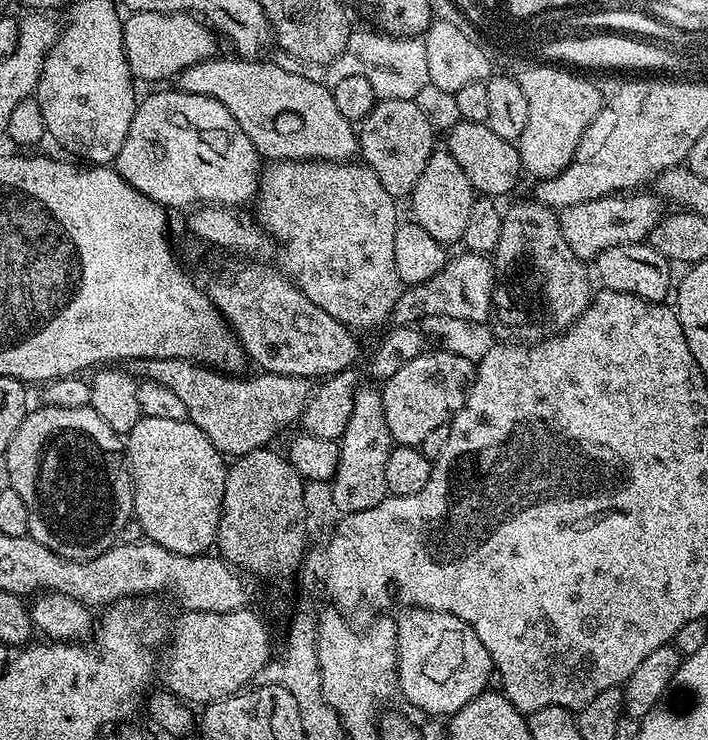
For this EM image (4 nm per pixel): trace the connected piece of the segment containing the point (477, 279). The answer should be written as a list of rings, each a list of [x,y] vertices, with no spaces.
[[[465,251],[463,255],[453,255],[434,278],[405,287],[392,311],[391,323],[396,326],[416,326],[435,316],[485,323],[493,315],[492,295],[496,289],[496,270],[488,256],[470,251]]]

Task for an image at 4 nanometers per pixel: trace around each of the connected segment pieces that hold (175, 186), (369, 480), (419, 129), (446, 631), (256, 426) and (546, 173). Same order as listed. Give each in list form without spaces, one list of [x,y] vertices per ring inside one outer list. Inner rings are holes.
[[[152,92],[141,99],[136,106],[129,134],[116,156],[114,167],[121,178],[146,198],[161,204],[166,210],[184,208],[192,210],[197,206],[244,206],[257,195],[262,171],[262,157],[255,146],[242,134],[242,126],[218,102],[202,94],[173,92]]]
[[[361,387],[357,391],[350,420],[338,443],[338,466],[330,481],[332,504],[337,508],[337,513],[347,514],[378,506],[378,502],[382,502],[385,496],[389,495],[386,486],[386,461],[389,460],[394,447],[390,426],[386,422],[384,398],[379,387]]]
[[[377,99],[368,116],[359,121],[358,152],[363,163],[378,174],[378,182],[382,182],[386,194],[393,198],[408,198],[414,186],[418,186],[418,178],[422,178],[422,170],[426,170],[426,162],[430,162],[437,147],[436,134],[432,120],[419,109],[415,99]]]
[[[410,608],[399,613],[396,620],[398,630],[398,666],[396,679],[398,692],[405,696],[420,712],[425,712],[428,718],[450,718],[466,702],[478,698],[488,687],[487,678],[493,671],[492,659],[482,646],[478,634],[462,618],[449,612],[431,612],[428,608]]]
[[[138,358],[127,361],[126,370],[140,380],[158,382],[166,390],[174,390],[186,406],[187,420],[198,426],[225,458],[267,449],[283,428],[301,419],[314,391],[313,381],[306,376],[261,371],[256,374],[260,376],[249,380],[236,380],[240,378],[182,358]]]
[[[560,66],[525,67],[518,76],[522,94],[526,94],[526,106],[530,106],[528,125],[526,130],[522,130],[518,147],[521,161],[523,161],[523,171],[527,175],[529,172],[530,175],[536,176],[537,181],[549,180],[552,176],[557,176],[566,165],[577,159],[579,152],[576,151],[580,148],[580,139],[583,138],[584,131],[601,115],[596,108],[596,92],[592,92],[593,81],[575,76],[575,71],[563,72],[563,70],[565,69]]]

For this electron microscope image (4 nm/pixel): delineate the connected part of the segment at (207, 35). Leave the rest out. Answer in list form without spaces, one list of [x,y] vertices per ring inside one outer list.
[[[133,12],[123,21],[123,28],[126,62],[140,82],[179,77],[182,70],[217,55],[217,33],[186,12]]]

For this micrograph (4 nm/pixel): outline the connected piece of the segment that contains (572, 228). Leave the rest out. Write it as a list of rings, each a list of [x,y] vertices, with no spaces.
[[[648,190],[594,198],[578,202],[578,206],[563,209],[558,216],[560,229],[566,242],[570,242],[570,250],[574,250],[576,257],[588,262],[602,254],[602,250],[610,250],[610,246],[645,243],[658,226],[658,222],[664,219],[666,204],[651,191],[644,191]]]

